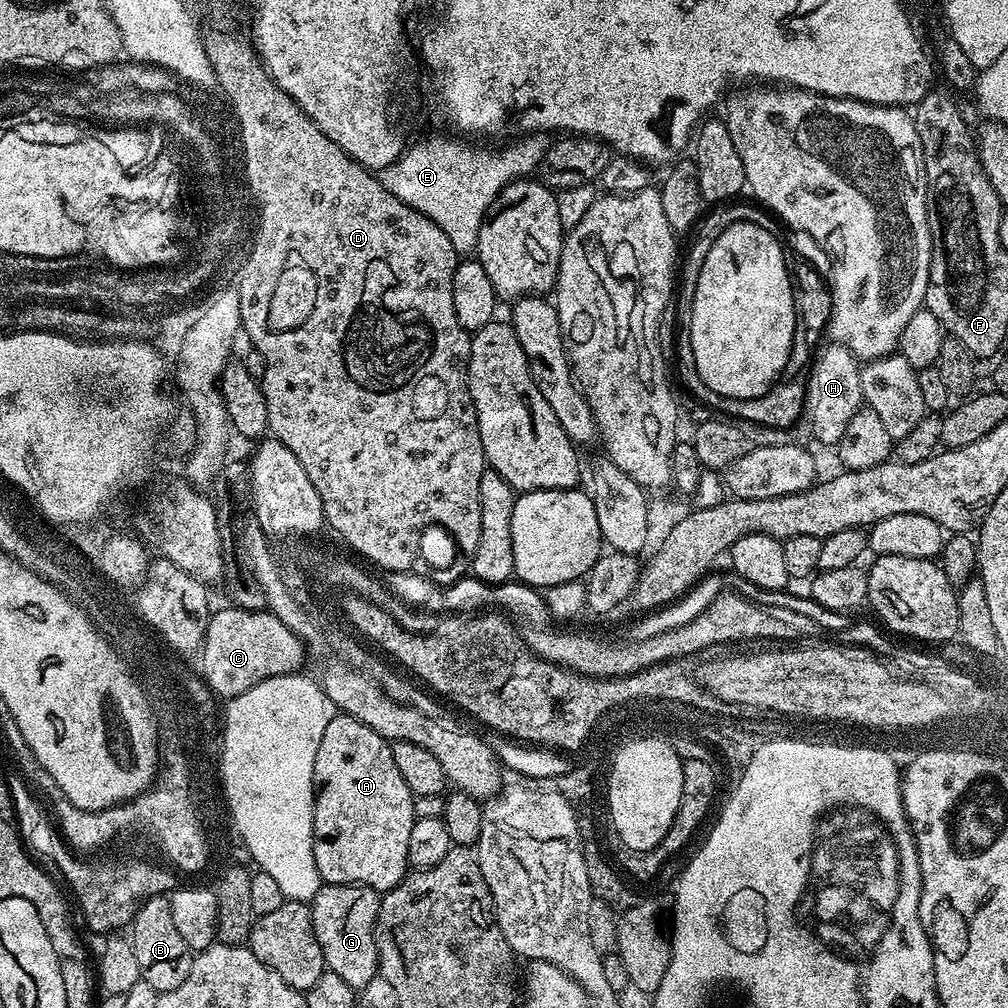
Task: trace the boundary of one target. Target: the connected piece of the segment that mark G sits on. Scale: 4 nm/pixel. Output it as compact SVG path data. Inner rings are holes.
M325 883L310 902L314 938L322 946L325 969L344 979L350 987L363 990L380 971L376 953L376 919L381 893L364 884Z

